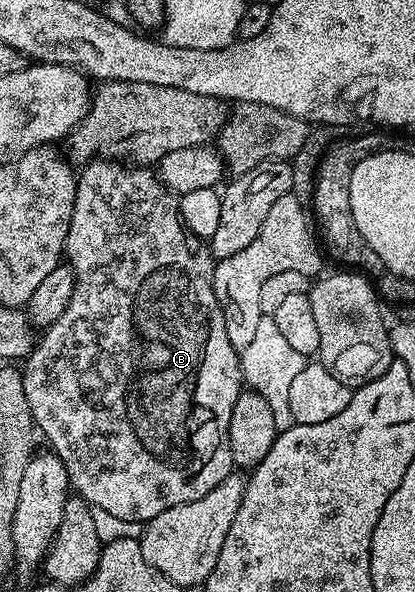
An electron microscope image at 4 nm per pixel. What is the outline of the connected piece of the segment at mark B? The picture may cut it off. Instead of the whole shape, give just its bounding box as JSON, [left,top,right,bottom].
[22,159,244,523]

